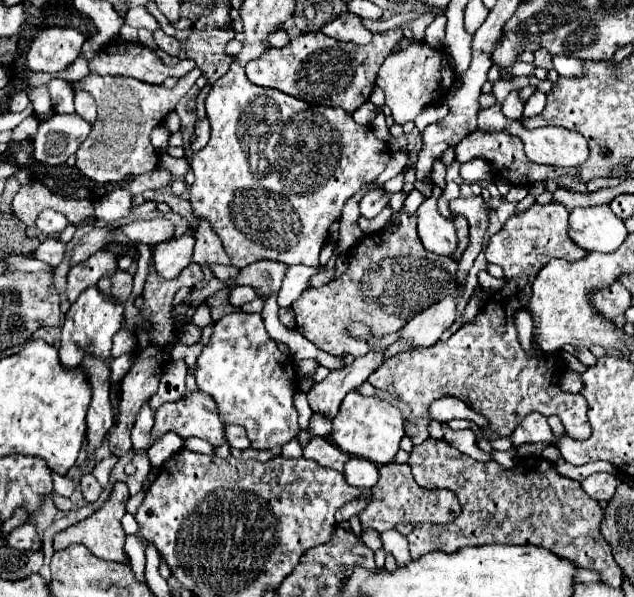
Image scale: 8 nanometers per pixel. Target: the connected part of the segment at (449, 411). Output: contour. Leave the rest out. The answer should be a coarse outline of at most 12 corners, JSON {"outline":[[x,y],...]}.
{"outline":[[456,397],[436,399],[428,407],[432,421],[468,419],[488,429],[488,419]]}

